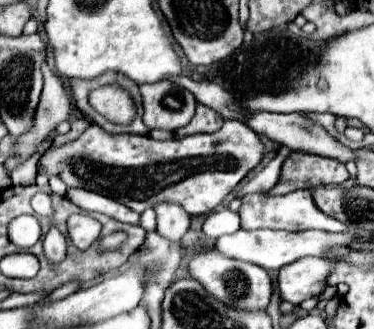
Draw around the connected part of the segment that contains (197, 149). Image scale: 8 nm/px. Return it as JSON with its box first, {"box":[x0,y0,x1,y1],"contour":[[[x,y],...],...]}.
{"box":[37,120,263,214],"contour":[[[227,120],[221,130],[211,134],[195,134],[181,140],[153,140],[137,134],[109,134],[101,126],[91,124],[79,138],[63,146],[49,146],[37,160],[37,172],[45,176],[59,176],[69,188],[85,188],[109,196],[135,212],[143,212],[157,202],[177,202],[189,214],[207,214],[223,202],[223,198],[253,170],[263,158],[261,138],[243,122]]]}

